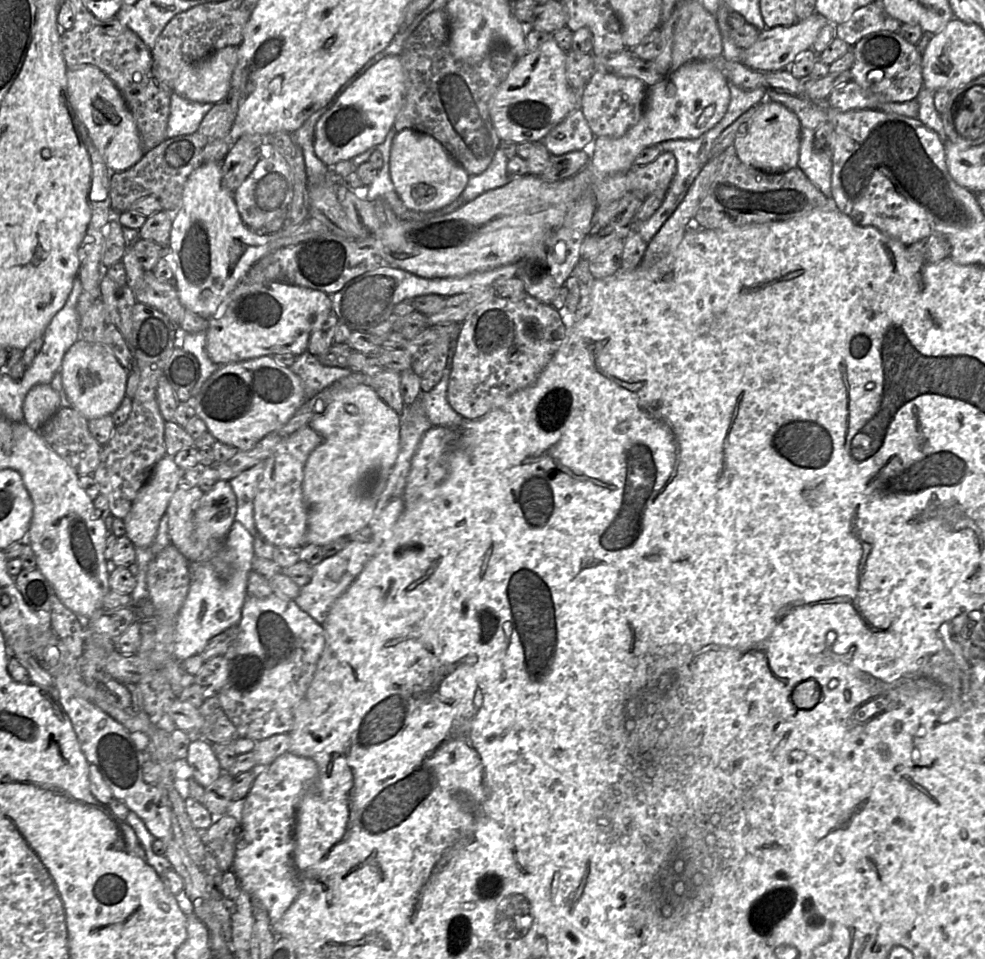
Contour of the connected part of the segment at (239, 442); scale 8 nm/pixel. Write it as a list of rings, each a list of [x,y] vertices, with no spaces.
[[[261,356],[220,366],[203,384],[199,393],[185,403],[194,406],[196,417],[205,422],[208,431],[217,441],[246,451],[269,434],[277,433],[305,400],[306,395],[300,378],[272,356]]]

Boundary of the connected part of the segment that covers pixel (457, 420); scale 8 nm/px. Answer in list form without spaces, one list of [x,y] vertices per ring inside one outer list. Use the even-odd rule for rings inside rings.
[[[452,341],[447,366],[440,382],[429,392],[422,392],[419,396],[425,414],[433,426],[460,427],[464,422],[464,417],[453,410],[447,399],[447,388],[455,346],[455,341]]]

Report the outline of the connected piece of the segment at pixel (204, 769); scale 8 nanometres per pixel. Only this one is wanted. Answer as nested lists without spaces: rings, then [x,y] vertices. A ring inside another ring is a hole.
[[[192,737],[186,757],[193,778],[206,788],[223,773],[211,743],[201,737]]]

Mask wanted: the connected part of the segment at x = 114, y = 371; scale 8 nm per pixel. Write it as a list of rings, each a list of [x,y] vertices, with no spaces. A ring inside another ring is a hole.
[[[78,339],[66,352],[60,374],[72,407],[88,420],[111,416],[126,397],[129,372],[104,348],[82,339]]]

